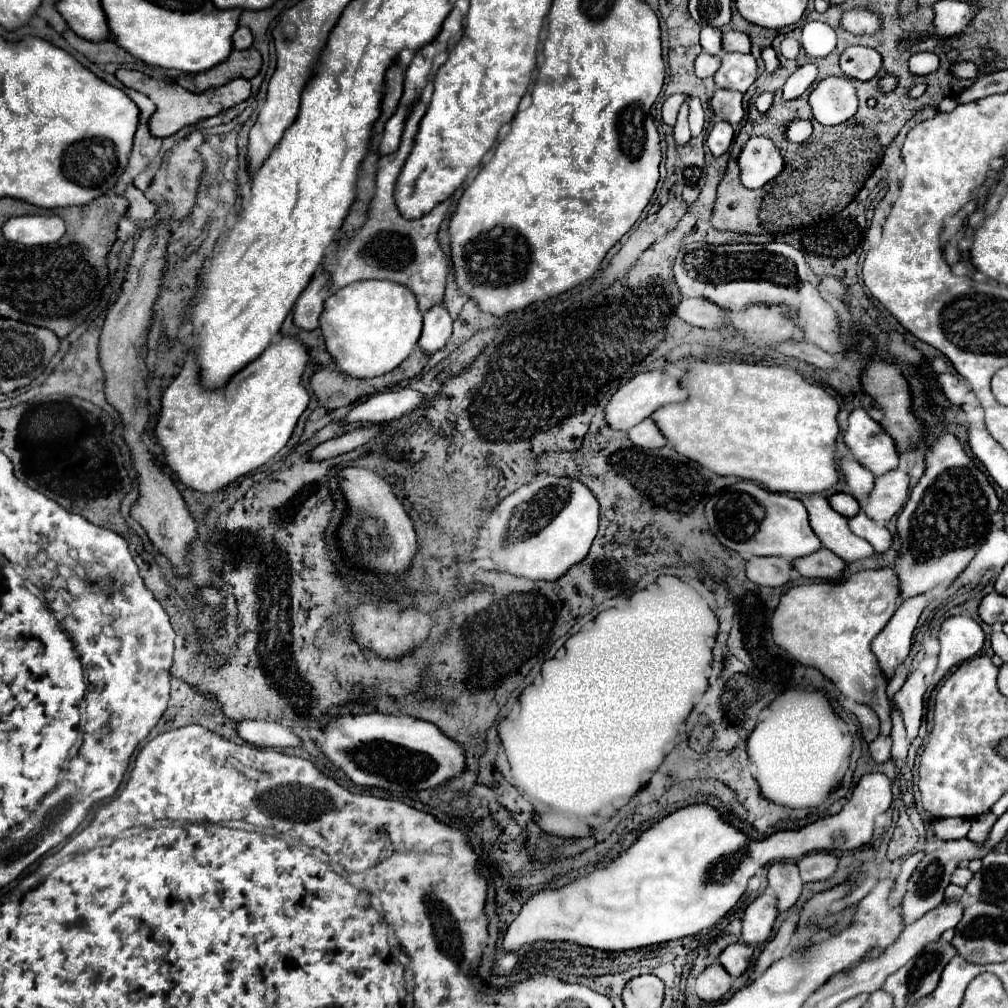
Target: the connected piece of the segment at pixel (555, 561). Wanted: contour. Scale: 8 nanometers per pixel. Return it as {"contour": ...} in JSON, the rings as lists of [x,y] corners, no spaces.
{"contour":[[[538,476],[534,482],[518,488],[514,494],[500,500],[492,512],[488,514],[482,526],[482,540],[486,540],[486,548],[490,552],[490,560],[496,564],[496,572],[508,572],[514,576],[522,576],[528,580],[548,580],[554,582],[562,578],[570,566],[586,558],[592,540],[598,532],[598,500],[582,482],[574,478],[558,478],[558,476]]]}

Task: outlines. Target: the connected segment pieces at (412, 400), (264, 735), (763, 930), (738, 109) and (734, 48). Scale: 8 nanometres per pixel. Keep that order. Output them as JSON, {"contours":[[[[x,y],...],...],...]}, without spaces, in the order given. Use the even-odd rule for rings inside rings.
{"contours":[[[[400,388],[398,392],[378,392],[366,402],[352,406],[344,424],[380,424],[398,418],[422,404],[422,394],[410,388]]],[[[238,720],[234,722],[236,734],[256,746],[300,746],[300,738],[284,724],[266,720]]],[[[772,894],[758,896],[744,912],[742,918],[742,940],[750,946],[762,944],[772,934],[772,924],[776,920],[776,902]]],[[[716,90],[710,98],[710,106],[720,120],[730,122],[732,126],[736,126],[744,116],[742,92],[736,90]]],[[[724,32],[722,36],[722,52],[750,52],[750,38],[744,32]]]]}

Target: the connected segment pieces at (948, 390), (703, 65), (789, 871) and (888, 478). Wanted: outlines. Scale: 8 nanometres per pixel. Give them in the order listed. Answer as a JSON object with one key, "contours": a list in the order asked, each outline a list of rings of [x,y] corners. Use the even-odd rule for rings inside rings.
{"contours":[[[[946,372],[946,374],[938,374],[936,376],[936,384],[938,384],[938,388],[942,390],[942,394],[944,394],[944,398],[946,400],[950,400],[952,404],[964,404],[964,396],[968,394],[968,384],[962,380],[962,378],[958,378],[958,376],[954,376],[954,374],[950,374],[950,372]]],[[[702,52],[702,54],[696,58],[694,68],[696,68],[696,76],[698,76],[698,78],[714,76],[714,74],[716,74],[716,70],[720,68],[720,58],[718,58],[718,56],[710,56],[710,54]]],[[[776,862],[768,868],[768,886],[778,900],[778,910],[784,912],[796,904],[802,892],[802,878],[794,862]]],[[[902,468],[890,470],[876,478],[874,490],[868,494],[864,512],[874,522],[888,522],[894,514],[898,514],[908,496],[908,474]]]]}

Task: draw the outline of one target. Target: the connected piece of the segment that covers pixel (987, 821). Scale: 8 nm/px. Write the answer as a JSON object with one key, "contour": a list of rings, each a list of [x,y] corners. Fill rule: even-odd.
{"contour":[[[992,812],[984,814],[982,818],[974,818],[974,820],[972,820],[972,828],[970,828],[970,832],[968,832],[968,838],[970,838],[972,842],[976,842],[976,844],[982,844],[982,842],[988,838],[994,822],[996,822],[996,814],[992,814]]]}

